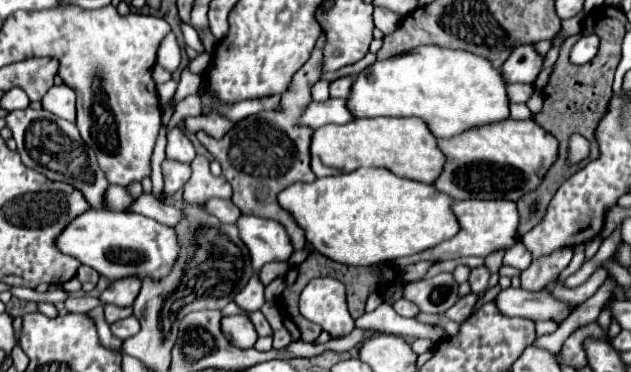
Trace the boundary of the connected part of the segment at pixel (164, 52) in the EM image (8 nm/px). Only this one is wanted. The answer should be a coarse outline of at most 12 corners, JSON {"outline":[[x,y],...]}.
{"outline":[[174,33],[160,43],[156,63],[174,73],[182,55]]}

